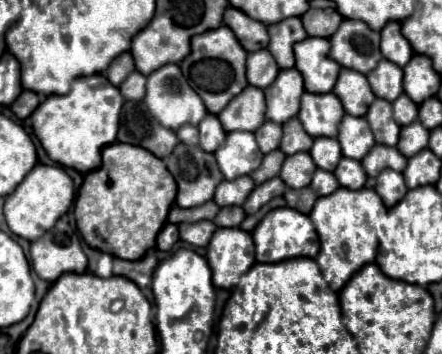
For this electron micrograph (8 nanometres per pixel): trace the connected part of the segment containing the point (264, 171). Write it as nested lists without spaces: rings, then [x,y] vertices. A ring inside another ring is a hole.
[[[278,148],[278,150],[272,150],[270,154],[264,156],[262,166],[260,166],[258,170],[254,170],[250,176],[254,178],[256,184],[262,184],[262,182],[266,182],[266,180],[278,176],[278,172],[280,172],[284,160],[286,160],[286,154],[284,154],[280,148]]]

